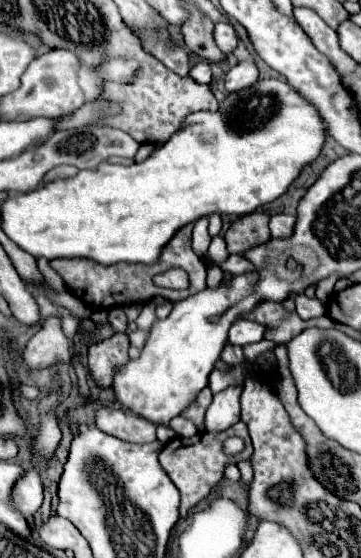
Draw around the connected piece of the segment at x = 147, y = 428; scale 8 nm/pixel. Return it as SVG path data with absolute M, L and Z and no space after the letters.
M104 408L96 414L96 426L110 436L116 436L126 442L154 442L156 426L146 418L140 418L122 408Z

